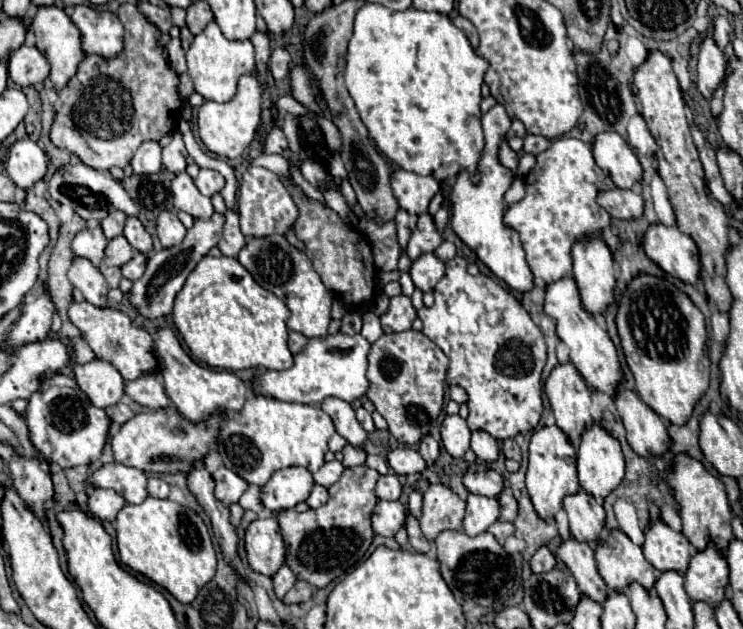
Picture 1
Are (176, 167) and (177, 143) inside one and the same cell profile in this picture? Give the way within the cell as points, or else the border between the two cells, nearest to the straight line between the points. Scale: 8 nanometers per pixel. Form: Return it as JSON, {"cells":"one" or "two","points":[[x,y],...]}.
{"cells":"one","points":[[175,159]]}

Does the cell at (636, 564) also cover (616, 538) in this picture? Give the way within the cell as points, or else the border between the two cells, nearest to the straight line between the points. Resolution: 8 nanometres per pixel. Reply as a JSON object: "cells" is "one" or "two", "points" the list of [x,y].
{"cells":"one","points":[[636,559]]}

